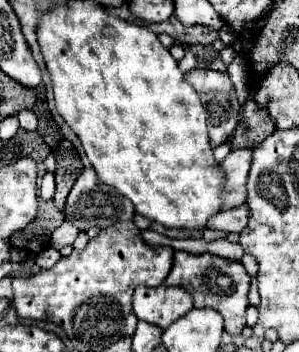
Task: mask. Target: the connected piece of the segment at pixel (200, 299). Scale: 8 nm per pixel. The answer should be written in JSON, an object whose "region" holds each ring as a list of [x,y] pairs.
{"region":[[[175,251],[175,263],[173,263],[171,273],[165,279],[165,285],[183,287],[187,293],[191,293],[195,307],[217,309],[225,319],[225,331],[229,335],[241,335],[245,327],[245,309],[249,305],[247,301],[249,281],[251,277],[245,273],[239,261],[227,261],[211,253],[193,255],[187,251]]]}

